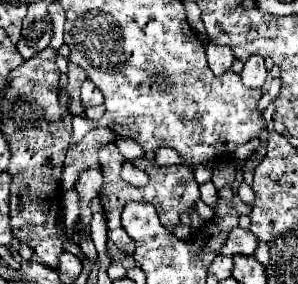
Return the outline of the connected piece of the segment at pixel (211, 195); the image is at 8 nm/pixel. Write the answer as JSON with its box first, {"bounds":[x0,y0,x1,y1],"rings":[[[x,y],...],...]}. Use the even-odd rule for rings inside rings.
{"bounds":[200,182,218,210],"rings":[[[208,182],[208,184],[200,186],[200,194],[202,194],[202,200],[204,200],[212,210],[216,210],[216,206],[218,206],[218,192],[216,192],[214,184]]]}

